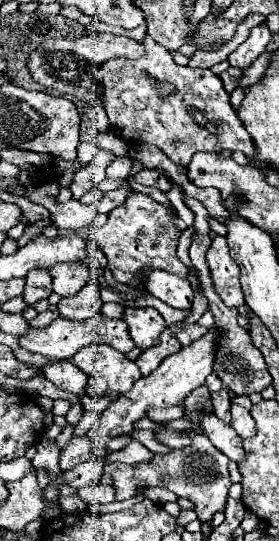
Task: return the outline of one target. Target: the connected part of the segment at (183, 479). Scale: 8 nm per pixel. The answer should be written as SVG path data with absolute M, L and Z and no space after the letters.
M185 429L183 433L191 439L189 447L171 449L169 453L163 453L163 455L155 453L153 459L147 463L127 465L117 461L117 463L105 465L105 471L109 471L109 475L113 477L115 501L131 499L133 495L137 495L139 487L163 487L173 491L177 497L189 499L195 505L195 513L203 523L209 523L215 513L225 511L225 503L229 497L229 487L231 487L231 479L227 471L229 459L223 453L219 453L219 449L215 449L203 433L197 433L193 429Z

